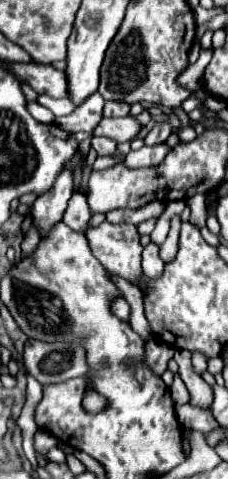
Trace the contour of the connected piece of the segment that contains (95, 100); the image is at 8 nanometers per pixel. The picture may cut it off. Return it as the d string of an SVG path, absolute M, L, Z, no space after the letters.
M93 94L79 108L75 108L73 114L63 116L63 118L55 118L55 124L59 124L69 134L91 132L95 128L95 124L99 124L99 120L101 120L103 104L105 104L103 98L99 94Z

